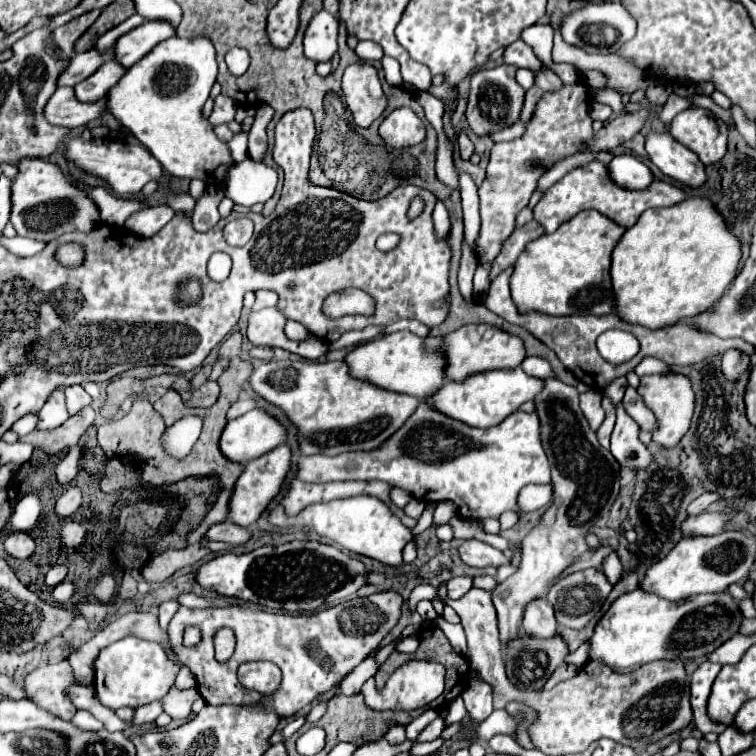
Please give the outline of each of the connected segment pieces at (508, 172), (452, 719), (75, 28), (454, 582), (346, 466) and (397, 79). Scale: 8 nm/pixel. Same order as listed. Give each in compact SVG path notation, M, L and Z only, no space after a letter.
M586 84L562 86L562 90L546 94L534 110L530 124L526 126L524 136L506 142L494 144L490 162L486 168L486 180L478 188L480 196L480 234L476 238L476 258L478 264L492 262L502 248L502 242L512 234L518 212L528 204L532 192L536 190L538 178L546 172L538 166L532 166L532 160L558 162L566 156L572 156L580 150L580 142L586 142L594 136L592 118L590 118L590 98Z
M461 696L455 698L448 706L448 716L444 721L445 726L451 726L461 722L467 715L467 711Z
M92 10L92 12L84 14L84 16L68 22L66 26L54 30L54 42L64 50L64 53L69 59L74 54L74 44L76 40L94 24L94 20L96 20L98 16L100 16L100 10Z
M454 576L448 580L448 596L460 598L468 592L468 586L472 586L472 576Z
M420 402L418 410L406 420L406 424L390 438L386 440L380 448L376 450L370 450L370 452L344 452L344 454L338 454L338 456L302 456L298 460L298 472L296 472L296 478L304 480L304 482L336 482L336 480L384 480L388 482L390 486L398 486L398 488L404 488L408 490L414 498L422 500L422 502L440 502L440 500L448 500L448 502L454 502L456 508L458 508L458 514L466 520L486 520L486 518L500 518L502 512L516 512L518 516L522 514L520 508L518 508L518 492L526 486L526 484L548 484L550 482L550 464L548 464L548 458L544 454L544 448L540 444L540 422L538 422L538 416L534 412L512 412L504 422L500 422L498 426L492 426L492 428L472 428L472 426L466 426L462 422L456 422L436 410L432 410L428 404L424 406L424 402Z
M384 56L382 58L382 68L384 68L384 78L388 84L392 86L400 86L402 84L402 76L400 76L400 64L390 58L390 56Z

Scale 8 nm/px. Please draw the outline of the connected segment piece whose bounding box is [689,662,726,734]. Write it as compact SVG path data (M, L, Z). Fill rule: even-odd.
M704 662L696 668L696 672L690 676L690 703L693 712L693 722L696 724L696 728L702 732L702 734L708 734L708 732L724 732L726 726L722 722L712 722L712 718L708 718L708 712L706 712L706 706L708 706L708 694L710 694L710 688L720 672L720 664L714 664L714 662Z

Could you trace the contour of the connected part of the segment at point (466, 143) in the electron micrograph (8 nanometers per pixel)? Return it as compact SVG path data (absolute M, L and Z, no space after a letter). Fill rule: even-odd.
M460 134L460 140L458 140L458 152L460 152L460 158L464 160L464 162L468 162L470 160L470 156L474 154L474 144L468 140L468 136L466 134Z

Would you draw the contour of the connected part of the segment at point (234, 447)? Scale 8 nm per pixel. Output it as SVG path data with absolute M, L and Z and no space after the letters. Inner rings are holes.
M250 410L226 422L220 434L220 452L238 464L246 464L286 440L286 430L264 410Z

